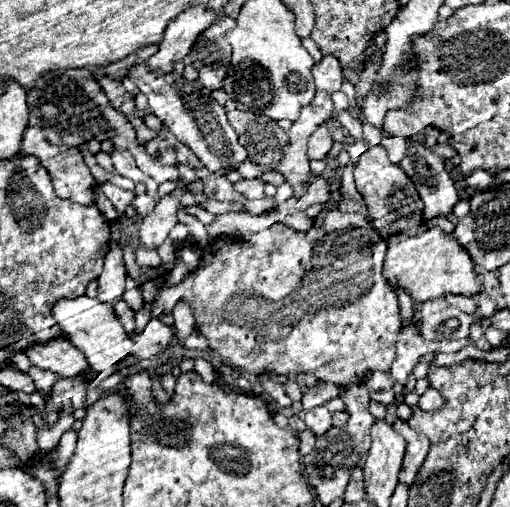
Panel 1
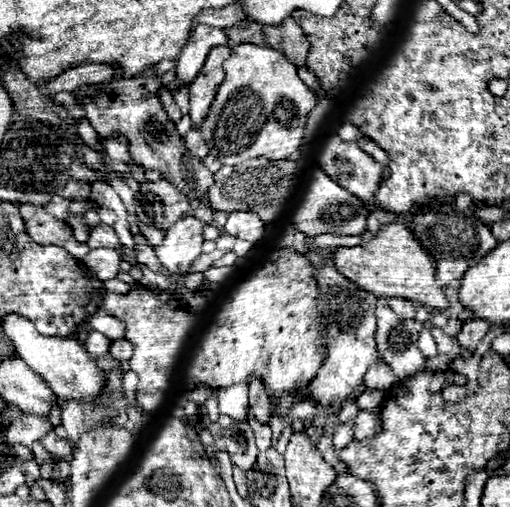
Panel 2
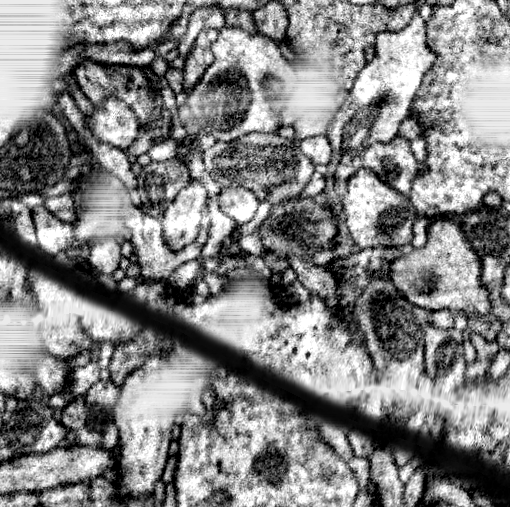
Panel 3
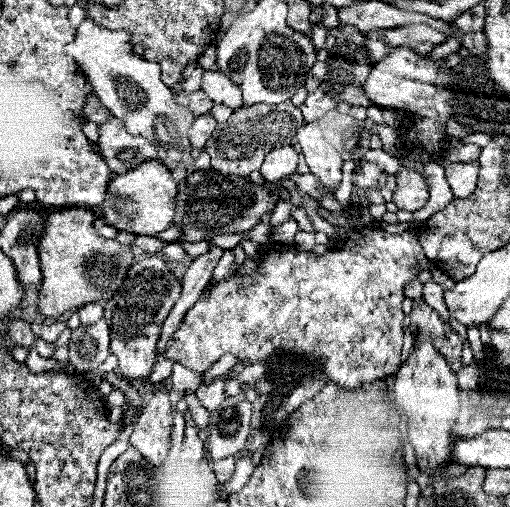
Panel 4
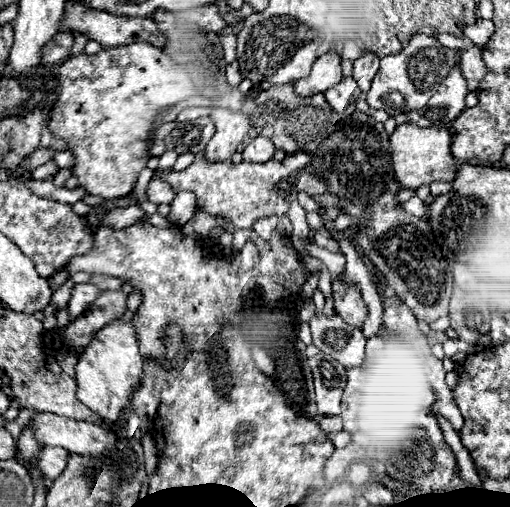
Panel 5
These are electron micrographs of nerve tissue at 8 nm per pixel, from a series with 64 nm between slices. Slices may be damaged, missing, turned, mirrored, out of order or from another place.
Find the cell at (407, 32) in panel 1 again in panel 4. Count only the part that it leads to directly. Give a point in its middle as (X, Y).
(131, 88)

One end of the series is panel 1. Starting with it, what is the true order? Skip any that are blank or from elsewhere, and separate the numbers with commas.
1, 2, 3, 4, 5

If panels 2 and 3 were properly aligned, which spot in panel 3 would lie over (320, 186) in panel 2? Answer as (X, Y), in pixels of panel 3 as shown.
(370, 192)

